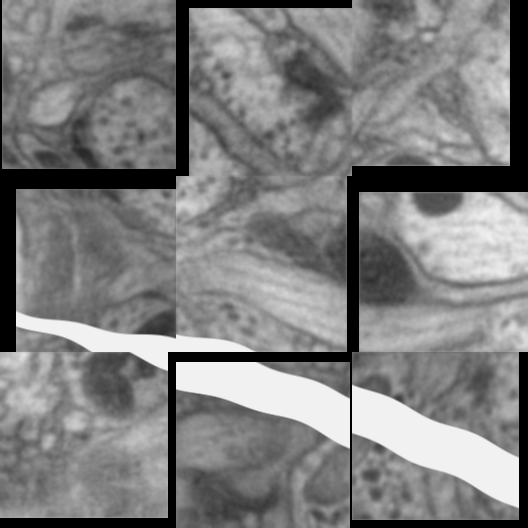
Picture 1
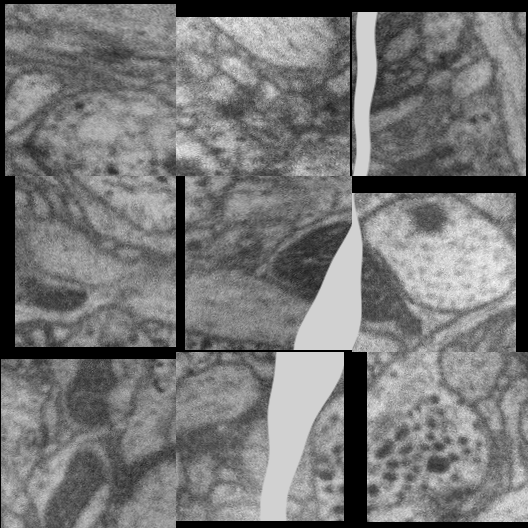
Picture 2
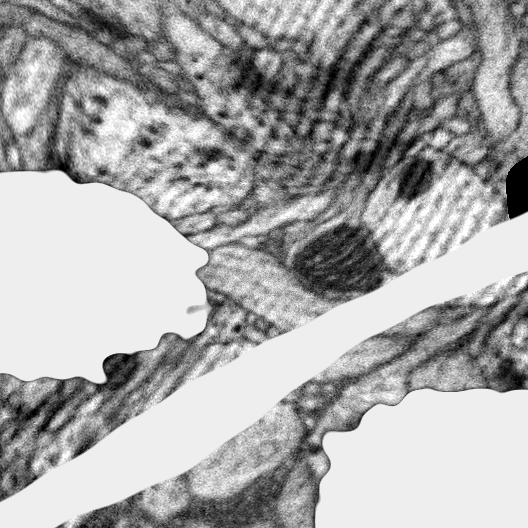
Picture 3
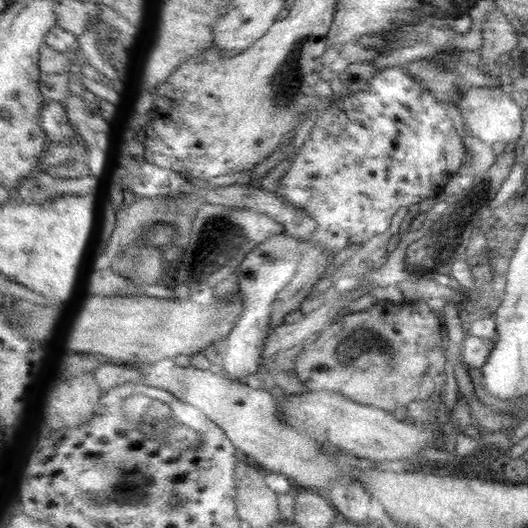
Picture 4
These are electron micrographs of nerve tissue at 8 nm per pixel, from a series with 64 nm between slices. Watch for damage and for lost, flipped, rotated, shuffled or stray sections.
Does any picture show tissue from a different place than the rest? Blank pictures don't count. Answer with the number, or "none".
none

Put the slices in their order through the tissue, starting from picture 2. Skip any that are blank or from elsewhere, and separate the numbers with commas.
2, 3, 1, 4

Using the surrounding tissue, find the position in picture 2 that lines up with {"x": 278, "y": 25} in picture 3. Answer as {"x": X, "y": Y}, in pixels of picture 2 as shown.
{"x": 278, "y": 58}

